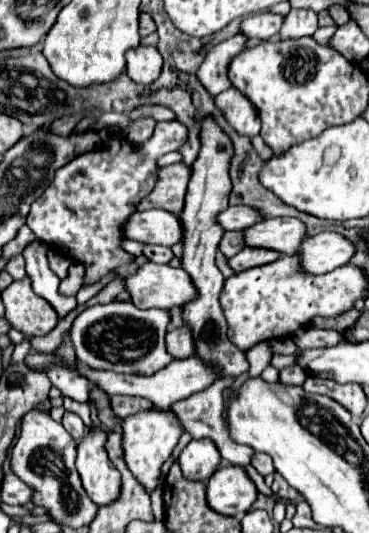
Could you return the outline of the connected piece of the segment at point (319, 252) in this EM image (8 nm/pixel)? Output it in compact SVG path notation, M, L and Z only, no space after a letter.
M321 232L305 238L297 256L303 272L319 276L345 266L353 256L353 244L337 236L337 232Z

